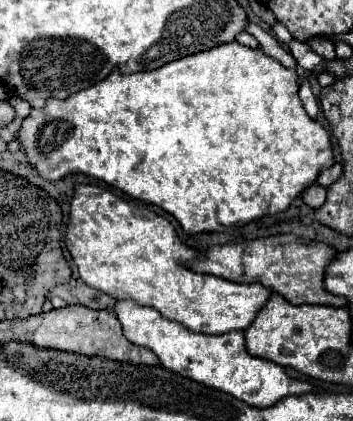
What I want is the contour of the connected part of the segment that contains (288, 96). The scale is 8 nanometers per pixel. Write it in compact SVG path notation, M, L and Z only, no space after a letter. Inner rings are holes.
M228 42L222 46L214 46L212 50L204 50L198 54L190 54L186 58L178 58L158 70L136 72L136 74L128 74L128 76L114 70L114 74L110 74L108 78L100 80L98 84L94 84L78 94L72 94L66 100L50 98L50 104L46 104L44 110L30 112L30 116L22 122L22 128L16 138L22 142L22 148L26 150L28 160L36 166L40 176L50 182L64 178L68 172L82 172L92 178L104 180L110 186L114 186L138 200L160 206L162 210L172 214L182 224L186 234L224 232L230 226L248 224L252 220L264 218L266 214L274 216L278 212L284 212L292 204L292 200L298 198L306 190L306 186L312 186L316 182L318 174L324 168L330 168L334 164L334 150L332 150L330 134L322 124L318 124L314 118L310 118L306 114L306 110L300 102L300 96L298 96L298 88L300 88L300 84L298 84L296 70L284 68L278 60L264 54L260 48L252 50L238 42Z

